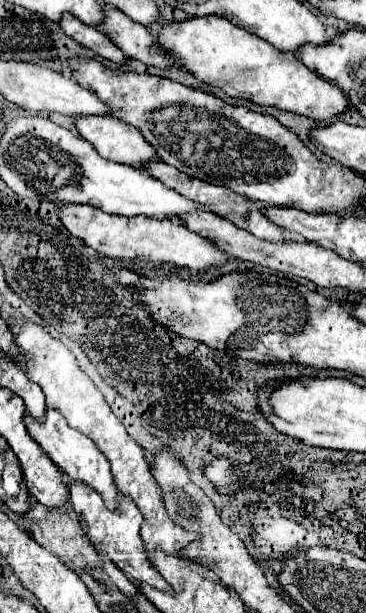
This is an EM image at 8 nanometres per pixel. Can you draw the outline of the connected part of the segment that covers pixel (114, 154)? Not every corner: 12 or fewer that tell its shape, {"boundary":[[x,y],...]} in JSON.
{"boundary":[[116,116],[74,118],[106,160],[144,170],[160,160],[140,130]]}

